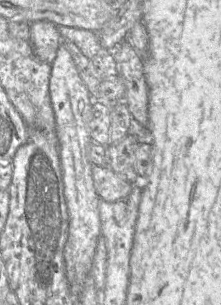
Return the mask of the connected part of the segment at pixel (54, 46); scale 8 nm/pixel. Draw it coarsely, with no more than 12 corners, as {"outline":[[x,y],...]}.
{"outline":[[31,23],[29,42],[39,60],[52,64],[64,41],[56,24]]}

